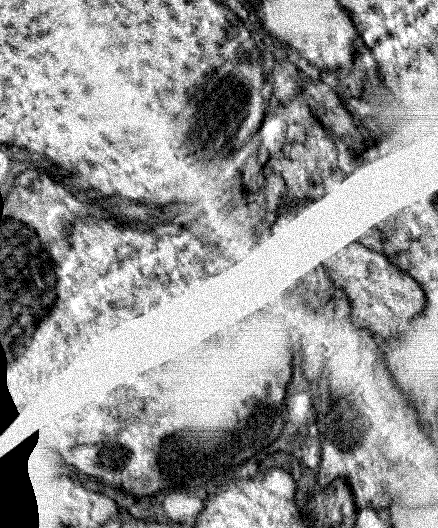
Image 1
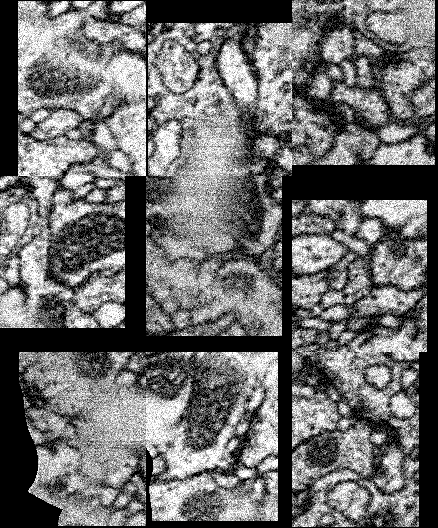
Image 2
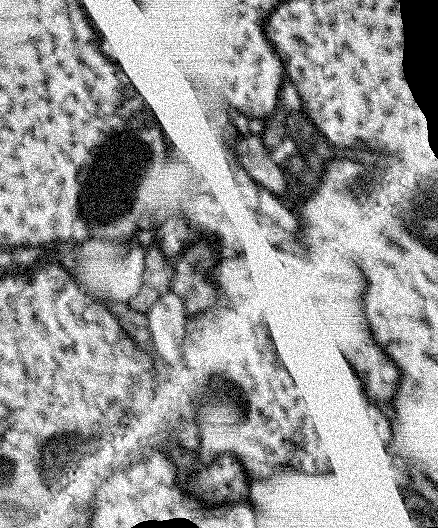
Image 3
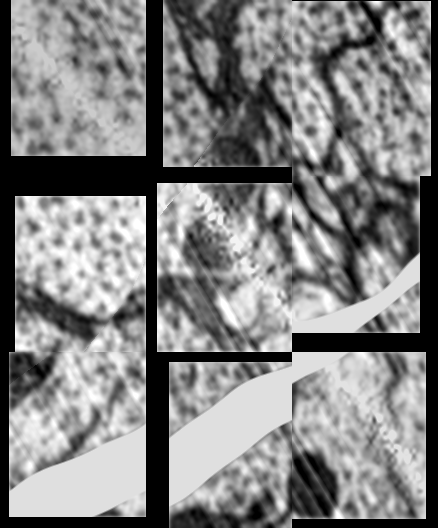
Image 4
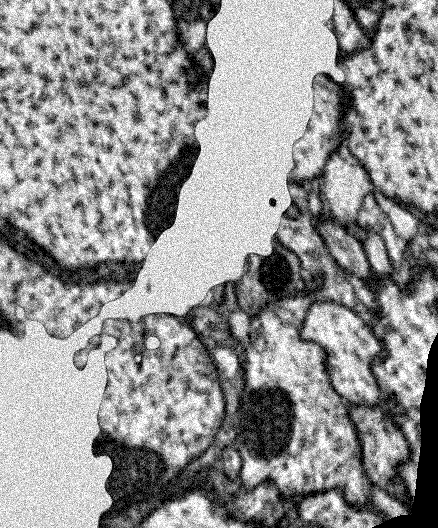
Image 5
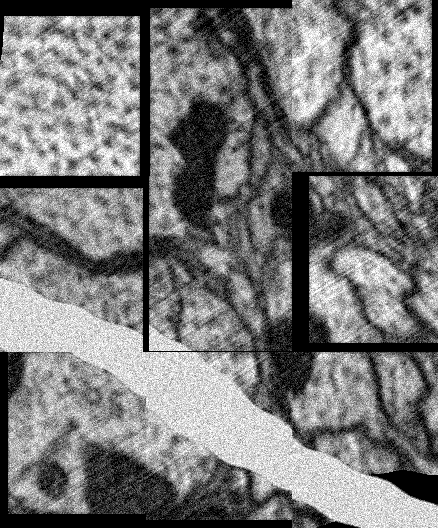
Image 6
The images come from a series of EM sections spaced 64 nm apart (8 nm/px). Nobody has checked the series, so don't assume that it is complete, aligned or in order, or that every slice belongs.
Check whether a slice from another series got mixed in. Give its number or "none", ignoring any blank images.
2

